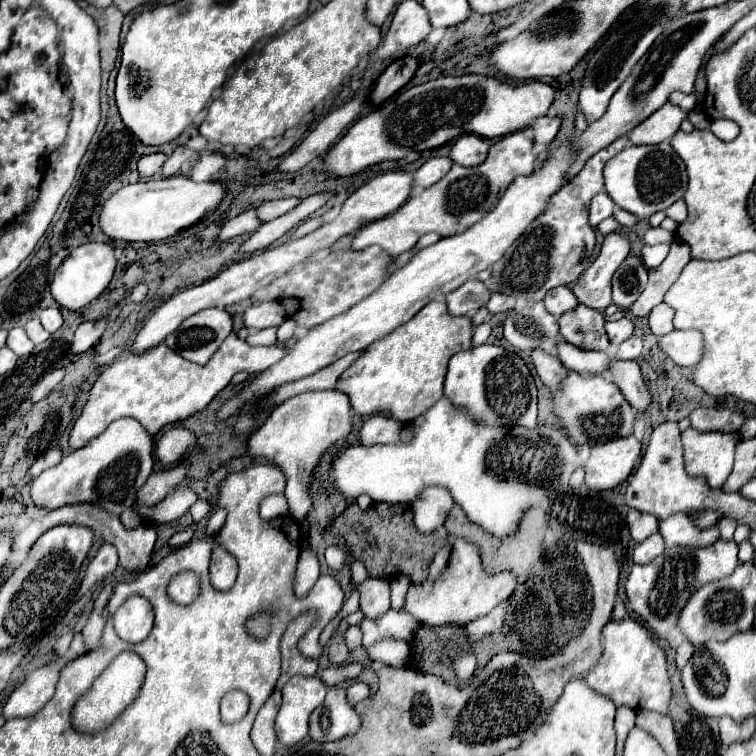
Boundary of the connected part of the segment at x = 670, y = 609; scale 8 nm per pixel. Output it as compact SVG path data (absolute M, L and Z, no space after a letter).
M717 540L711 546L705 548L687 548L687 546L675 546L673 550L665 550L659 558L655 558L649 564L635 564L629 578L627 578L627 598L631 604L631 610L643 618L643 622L657 634L665 636L669 628L677 624L679 612L687 604L689 596L701 588L707 582L721 580L729 574L733 574L737 562L739 546L735 542Z

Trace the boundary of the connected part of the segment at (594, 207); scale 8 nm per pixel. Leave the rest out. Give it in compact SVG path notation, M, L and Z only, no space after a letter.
M599 192L593 200L591 200L591 210L589 210L589 224L595 228L601 220L609 218L615 210L615 204L611 202L609 194L607 192Z

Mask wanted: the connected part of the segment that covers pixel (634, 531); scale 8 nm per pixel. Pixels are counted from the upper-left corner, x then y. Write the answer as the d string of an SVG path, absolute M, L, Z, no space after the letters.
M629 510L627 526L631 530L631 538L635 542L641 542L649 538L649 534L655 534L659 530L659 520L653 514L641 514L639 510Z

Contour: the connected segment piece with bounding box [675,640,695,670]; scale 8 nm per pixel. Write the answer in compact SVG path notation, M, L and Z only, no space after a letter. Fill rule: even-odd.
M687 640L677 648L677 658L675 658L675 662L677 662L677 668L679 668L679 670L689 662L689 658L693 656L693 652L695 652L695 646L693 646L691 642L687 642Z

